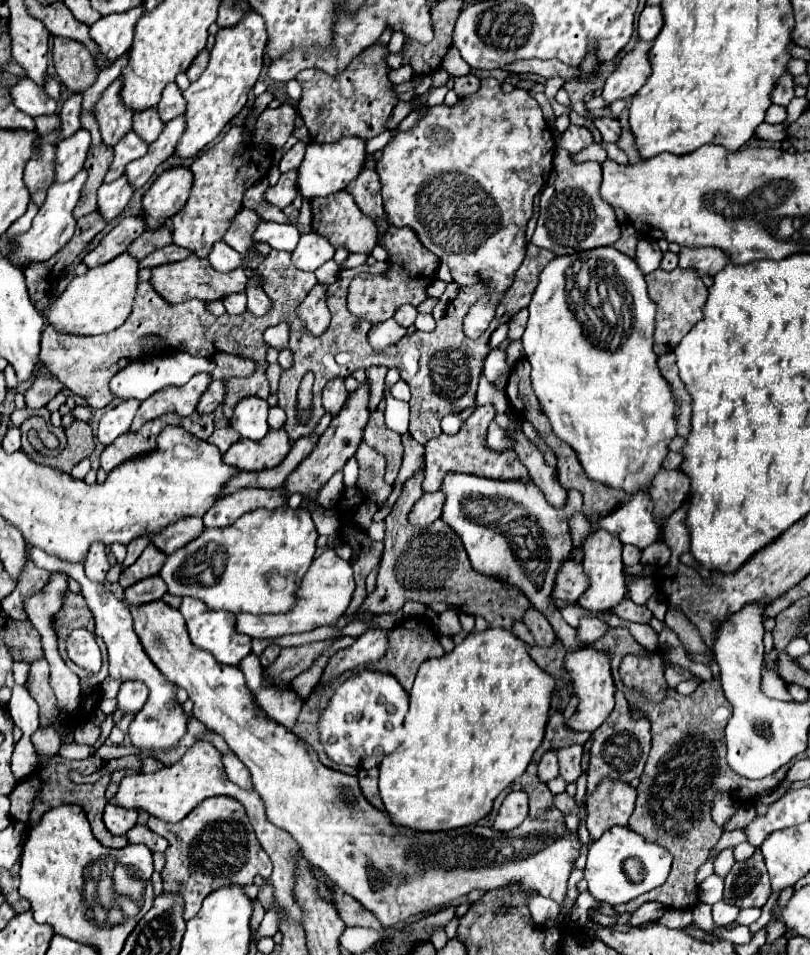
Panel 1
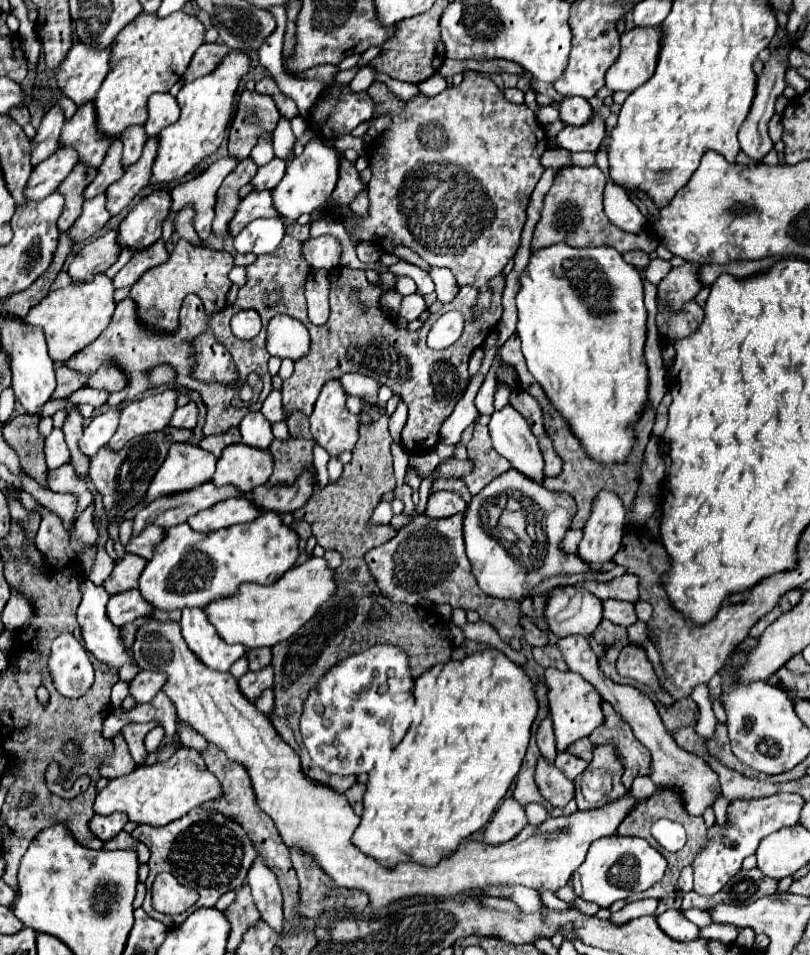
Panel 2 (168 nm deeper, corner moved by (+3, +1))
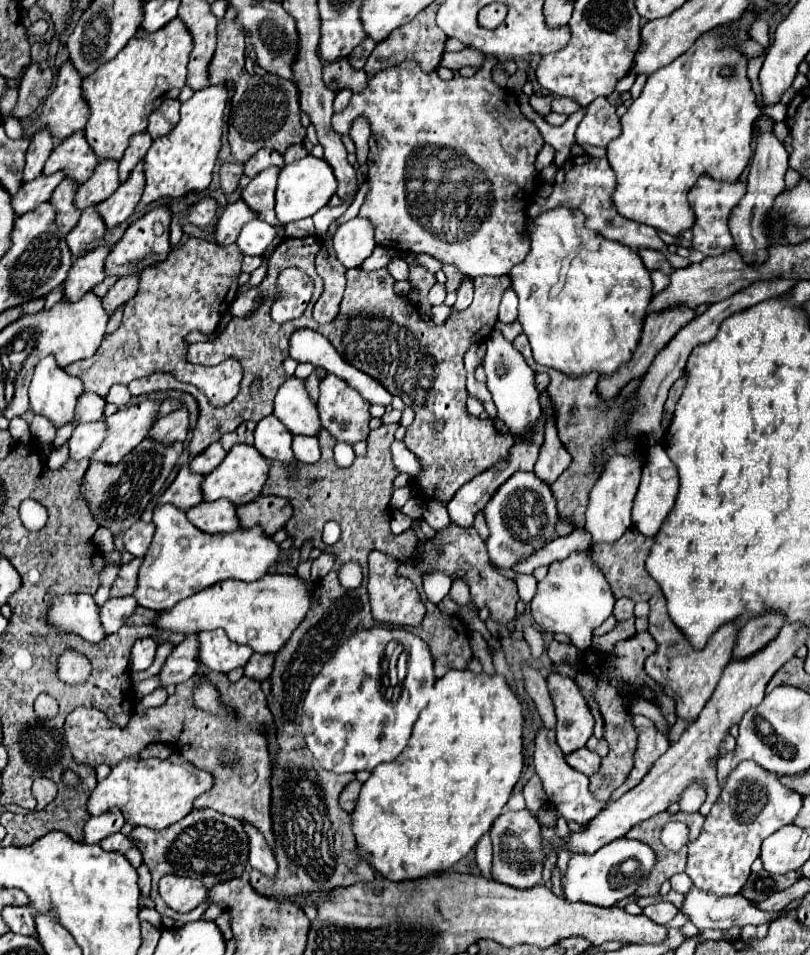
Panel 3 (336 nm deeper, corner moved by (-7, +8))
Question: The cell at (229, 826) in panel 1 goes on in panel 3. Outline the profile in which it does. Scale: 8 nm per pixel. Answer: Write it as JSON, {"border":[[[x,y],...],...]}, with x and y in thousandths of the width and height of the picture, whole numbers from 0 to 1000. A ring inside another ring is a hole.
{"border":[[[237,848],[230,857],[222,861],[202,867],[202,869],[183,869],[178,865],[165,867],[158,873],[160,882],[173,890],[178,905],[183,907],[188,915],[188,934],[185,940],[193,945],[193,953],[200,957],[202,972],[222,972],[232,965],[242,965],[249,961],[252,953],[259,949],[257,945],[247,947],[242,953],[222,957],[215,953],[207,953],[202,942],[195,936],[195,921],[202,915],[217,915],[217,917],[232,917],[232,919],[247,919],[252,921],[252,928],[262,930],[269,924],[299,917],[306,905],[306,877],[301,877],[301,867],[296,865],[296,859],[277,854],[267,848]]]}

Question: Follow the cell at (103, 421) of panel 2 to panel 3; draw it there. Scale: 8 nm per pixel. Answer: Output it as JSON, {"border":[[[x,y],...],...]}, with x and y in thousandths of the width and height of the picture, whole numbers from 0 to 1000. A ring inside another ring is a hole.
{"border":[[[128,440],[94,444],[94,448],[89,452],[89,459],[84,461],[86,480],[89,482],[111,480],[114,471],[119,471],[119,467],[123,467],[123,463],[128,461],[128,454],[131,454]]]}

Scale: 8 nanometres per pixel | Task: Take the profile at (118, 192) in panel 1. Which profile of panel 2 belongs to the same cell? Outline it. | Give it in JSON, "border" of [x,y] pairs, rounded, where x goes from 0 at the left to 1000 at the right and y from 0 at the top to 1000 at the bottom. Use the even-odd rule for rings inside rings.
{"border":[[[123,202],[114,208],[109,208],[104,213],[104,221],[101,225],[94,229],[94,234],[86,238],[86,248],[94,252],[94,254],[101,254],[106,252],[111,246],[121,244],[133,231],[136,231],[136,223],[131,219],[131,204]]]}

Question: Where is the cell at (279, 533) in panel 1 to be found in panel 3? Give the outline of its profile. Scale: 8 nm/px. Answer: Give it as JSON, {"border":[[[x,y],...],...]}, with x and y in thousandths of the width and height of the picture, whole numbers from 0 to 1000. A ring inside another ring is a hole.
{"border":[[[195,528],[190,532],[193,559],[173,593],[168,620],[170,635],[183,639],[210,639],[217,630],[257,616],[267,609],[289,605],[314,609],[331,601],[331,593],[343,586],[346,574],[336,563],[316,559],[316,555],[291,555],[286,559],[249,559],[215,528]]]}

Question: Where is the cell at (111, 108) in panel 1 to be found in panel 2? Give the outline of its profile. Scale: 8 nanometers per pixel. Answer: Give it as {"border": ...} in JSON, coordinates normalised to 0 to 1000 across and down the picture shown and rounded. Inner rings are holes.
{"border":[[[111,106],[106,110],[99,110],[94,120],[86,127],[81,127],[74,148],[77,152],[91,152],[91,156],[96,156],[99,169],[104,169],[111,175],[121,175],[126,173],[131,158],[141,146],[121,135],[119,114]]]}

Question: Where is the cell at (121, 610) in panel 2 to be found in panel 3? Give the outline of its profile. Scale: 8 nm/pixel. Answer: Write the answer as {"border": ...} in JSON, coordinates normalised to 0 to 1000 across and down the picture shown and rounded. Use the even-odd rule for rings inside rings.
{"border":[[[163,624],[153,626],[136,626],[126,637],[123,637],[123,651],[128,655],[131,666],[141,664],[156,647],[168,639],[168,628]]]}

